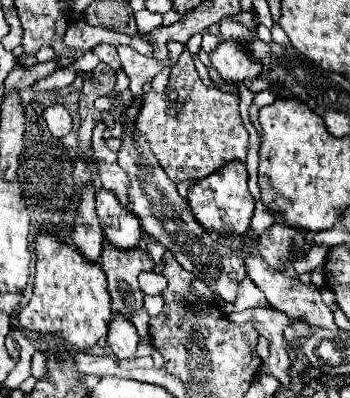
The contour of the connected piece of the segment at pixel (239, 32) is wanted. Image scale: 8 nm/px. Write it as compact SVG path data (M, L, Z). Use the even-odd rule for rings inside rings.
M222 19L218 25L222 39L252 39L252 31L232 19Z

